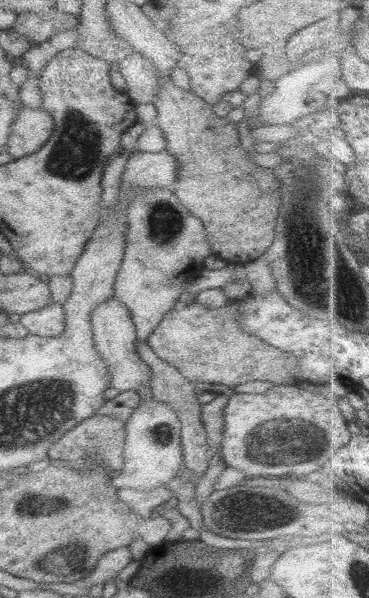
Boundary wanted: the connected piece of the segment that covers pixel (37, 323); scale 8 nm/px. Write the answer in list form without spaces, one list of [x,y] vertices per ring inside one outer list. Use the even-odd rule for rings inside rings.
[[[50,302],[33,312],[20,315],[19,322],[28,330],[28,334],[45,337],[59,336],[64,329],[64,308],[61,303]]]

